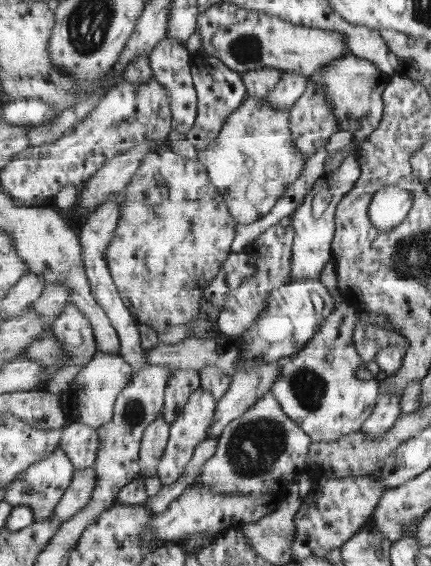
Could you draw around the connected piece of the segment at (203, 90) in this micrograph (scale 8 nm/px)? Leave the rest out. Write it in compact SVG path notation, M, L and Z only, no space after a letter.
M204 51L192 54L193 80L197 87L198 115L192 131L187 135L189 141L199 152L205 151L220 136L226 120L249 95L243 74L230 69L220 58L208 55Z

